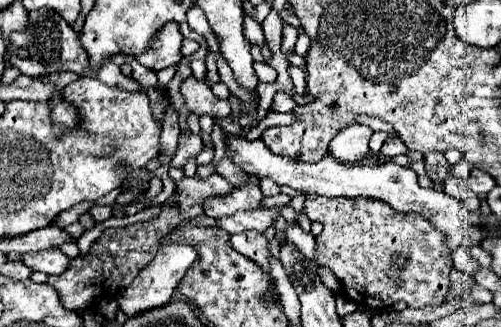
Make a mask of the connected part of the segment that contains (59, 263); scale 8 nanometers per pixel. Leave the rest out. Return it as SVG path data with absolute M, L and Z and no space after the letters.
M47 249L39 253L25 253L23 263L33 271L43 271L47 275L59 275L69 267L69 257L61 249Z

